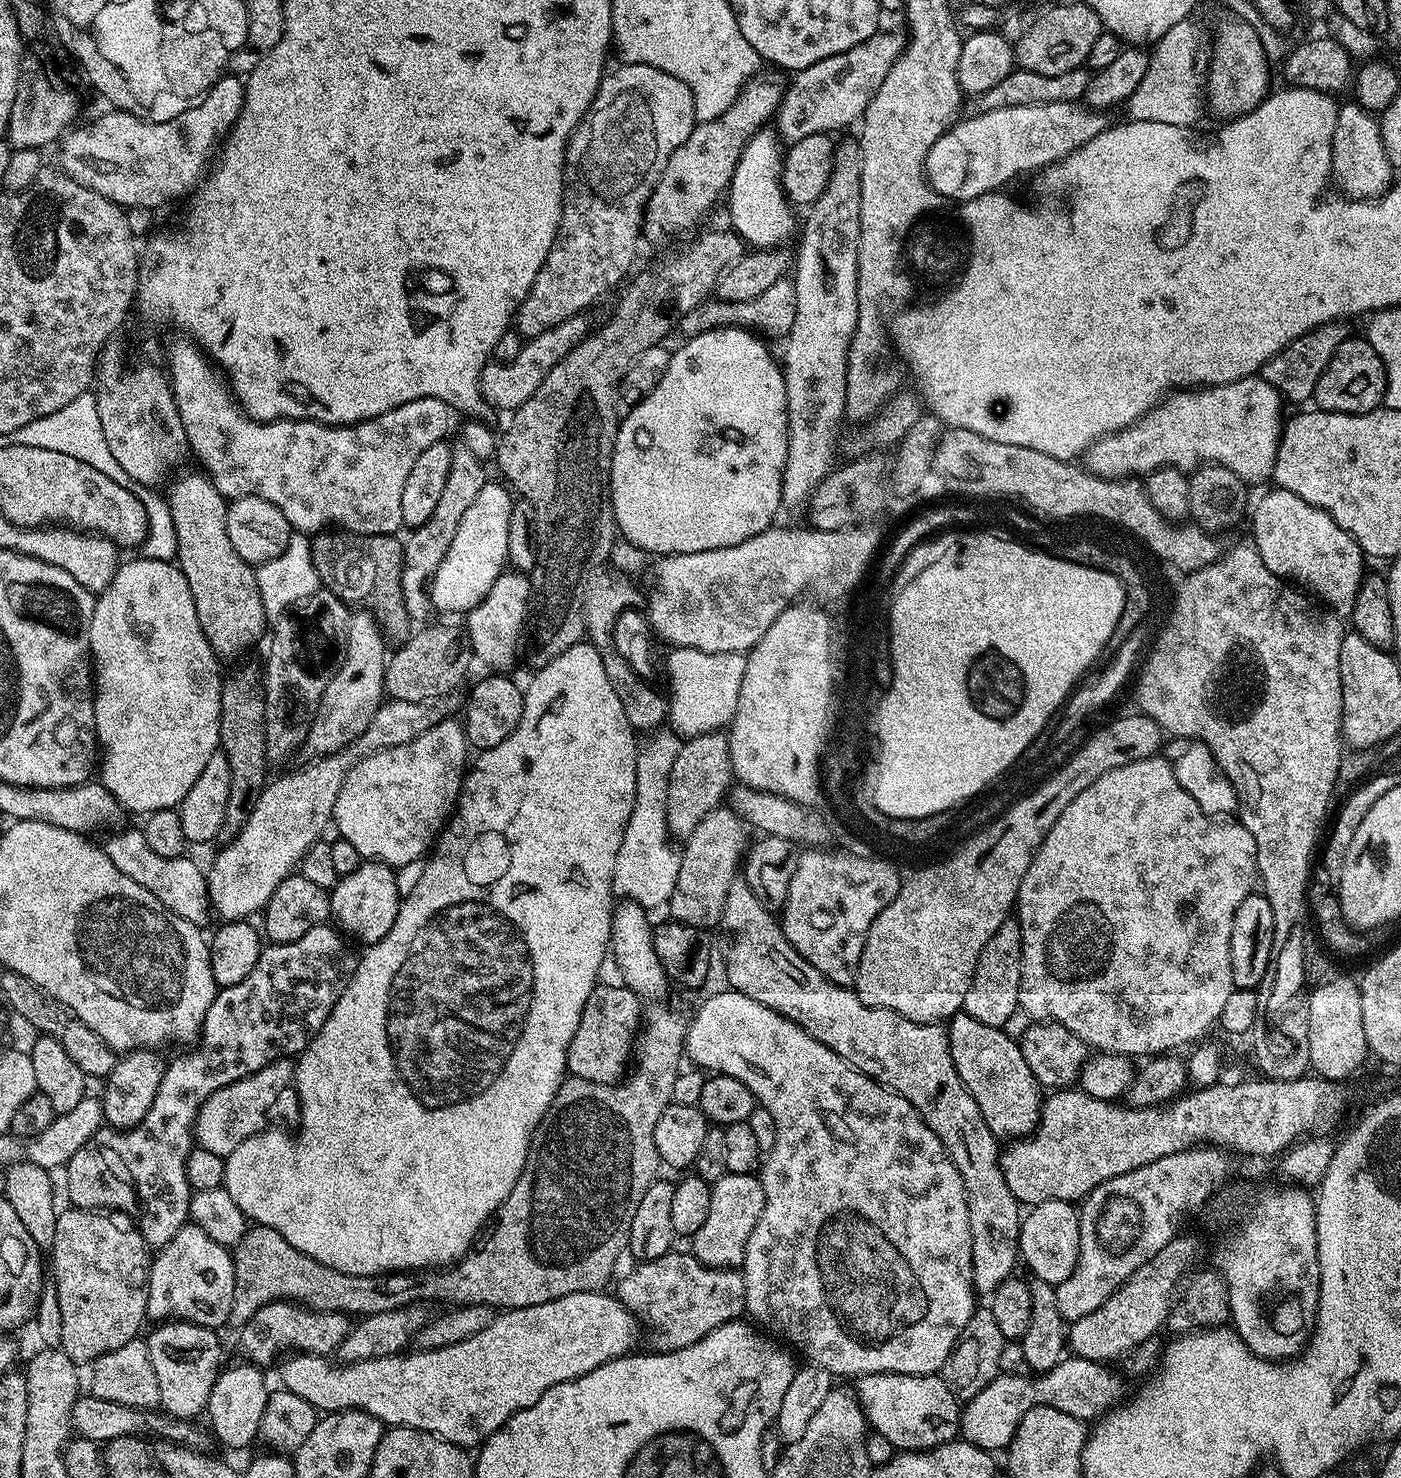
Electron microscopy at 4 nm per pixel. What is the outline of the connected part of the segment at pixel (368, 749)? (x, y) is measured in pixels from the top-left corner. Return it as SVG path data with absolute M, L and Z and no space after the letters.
M391 698L385 699L380 709L370 718L370 726L362 730L362 734L348 747L340 752L329 756L322 756L308 762L305 768L297 772L288 772L277 780L269 779L265 783L262 794L242 830L232 840L223 845L224 849L212 860L212 869L207 869L208 877L208 903L211 911L221 917L221 921L243 920L252 918L252 915L259 913L267 904L274 890L287 876L293 875L294 869L299 865L300 860L310 850L310 846L316 843L325 835L324 827L329 827L332 820L334 802L338 802L338 790L342 790L342 782L346 782L346 774L362 758L366 758L371 752L379 752L381 748L393 748L402 746L414 738L418 738L426 730L430 730L445 718L451 717L452 712L458 708L458 704L452 698L441 698L427 704L415 704L414 702L402 702Z

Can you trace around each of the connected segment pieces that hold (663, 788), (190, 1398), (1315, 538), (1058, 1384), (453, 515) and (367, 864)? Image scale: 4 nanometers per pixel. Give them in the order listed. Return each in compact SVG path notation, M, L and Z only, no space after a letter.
M668 730L664 736L654 739L648 746L644 745L636 755L636 805L626 822L626 830L622 834L622 846L618 846L618 858L614 862L614 878L612 891L617 897L633 904L641 904L646 910L662 909L669 903L674 894L675 882L678 879L681 849L670 842L668 823L666 822L666 794L669 790L669 774L674 760L678 756L680 744L673 731Z
M173 1320L155 1325L152 1333L146 1336L150 1350L150 1362L154 1365L154 1374L158 1377L158 1394L160 1408L174 1419L195 1421L195 1416L203 1417L208 1410L210 1390L214 1390L214 1382L222 1371L220 1364L220 1340L215 1331L206 1326L191 1324L188 1320Z
M1277 487L1271 491L1257 502L1252 512L1251 539L1258 554L1262 554L1262 562L1266 562L1266 570L1285 581L1295 582L1337 616L1351 617L1354 598L1366 575L1366 557L1358 542L1346 534L1330 514L1298 498L1298 494L1290 494L1290 490Z
M1068 1354L1049 1372L995 1376L986 1390L980 1390L963 1405L960 1436L982 1450L999 1453L999 1448L1000 1451L1007 1449L1026 1410L1034 1406L1054 1406L1054 1410L1062 1410L1062 1414L1070 1414L1070 1418L1095 1422L1121 1403L1120 1395L1124 1392L1121 1373L1108 1368L1111 1367L1107 1363Z
M462 442L452 444L450 454L450 475L446 478L446 486L442 489L442 499L434 514L426 518L422 526L411 529L404 540L404 569L402 570L402 594L404 605L408 611L409 621L424 620L434 612L430 585L442 558L446 558L446 550L450 550L450 542L454 542L454 534L462 523L466 509L478 498L482 486L486 482L485 465Z
M364 860L358 870L337 879L336 885L330 890L328 901L332 907L330 916L335 927L367 946L378 943L386 938L386 934L390 934L394 918L398 918L401 899L393 865L381 864L378 860Z

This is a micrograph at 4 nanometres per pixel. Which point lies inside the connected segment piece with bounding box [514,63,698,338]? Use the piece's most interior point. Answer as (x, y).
(640, 115)

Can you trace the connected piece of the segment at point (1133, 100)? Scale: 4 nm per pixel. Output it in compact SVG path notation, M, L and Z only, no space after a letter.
M1191 19L1178 22L1178 26L1166 30L1162 39L1156 41L1150 52L1146 78L1142 78L1142 82L1138 82L1138 90L1134 90L1132 97L1126 101L1127 115L1131 119L1167 122L1170 126L1182 126L1183 128L1195 125L1195 120L1200 116L1200 104L1202 108L1202 85L1206 80L1206 52L1204 56L1204 40L1192 23Z

